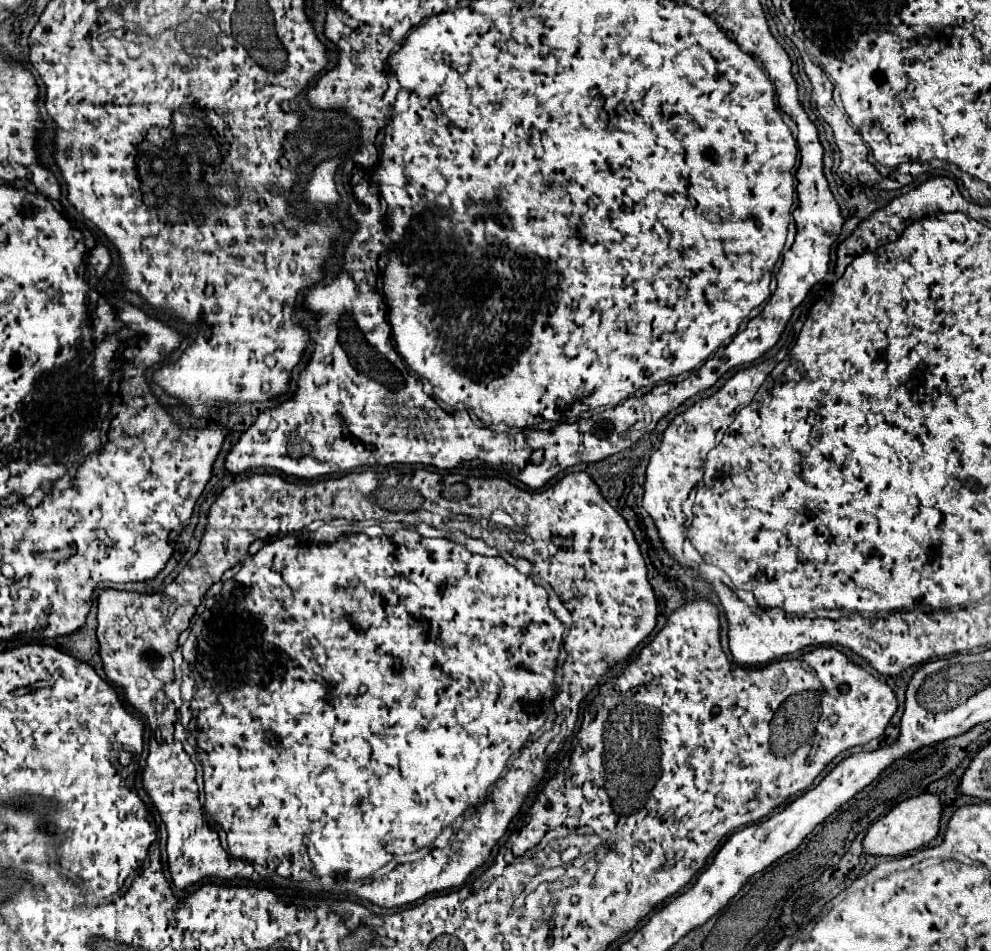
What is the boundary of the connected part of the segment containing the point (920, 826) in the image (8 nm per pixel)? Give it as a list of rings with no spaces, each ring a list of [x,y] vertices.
[[[924,793],[912,799],[898,803],[886,817],[878,819],[862,841],[862,849],[868,855],[884,855],[898,857],[918,851],[924,845],[930,845],[940,833],[940,817],[942,817],[942,799],[932,793]]]

